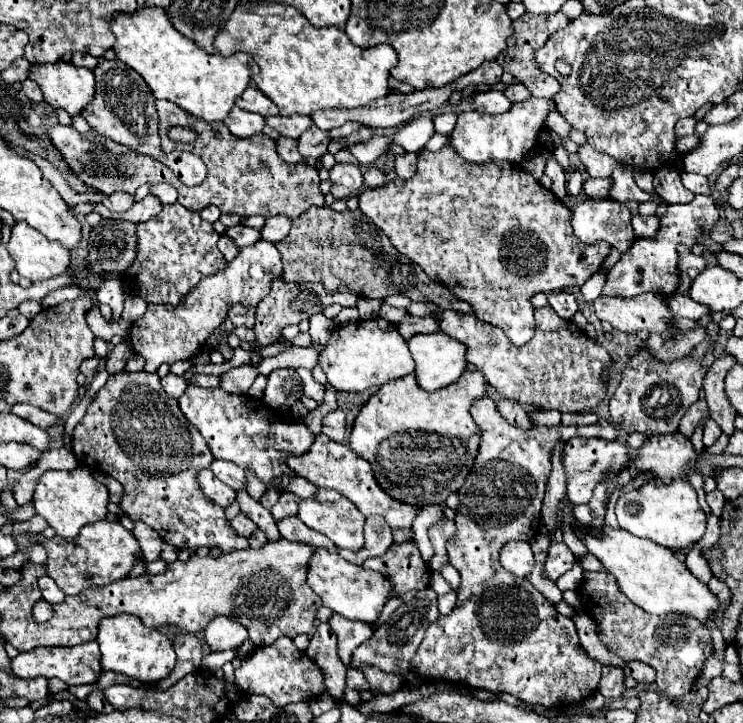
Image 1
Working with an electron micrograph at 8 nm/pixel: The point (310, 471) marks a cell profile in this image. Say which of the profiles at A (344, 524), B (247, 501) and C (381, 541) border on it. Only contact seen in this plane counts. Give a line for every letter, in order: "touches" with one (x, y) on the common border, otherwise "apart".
A: touches (345, 497)
B: apart
C: touches (383, 519)

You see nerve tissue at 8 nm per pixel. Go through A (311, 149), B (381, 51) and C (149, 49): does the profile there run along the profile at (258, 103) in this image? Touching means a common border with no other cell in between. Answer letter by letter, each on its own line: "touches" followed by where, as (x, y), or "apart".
A: apart
B: touches (267, 97)
C: touches (241, 93)

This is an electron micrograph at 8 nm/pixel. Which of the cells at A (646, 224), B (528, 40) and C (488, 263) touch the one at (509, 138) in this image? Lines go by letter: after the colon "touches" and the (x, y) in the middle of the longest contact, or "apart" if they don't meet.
A: apart
B: touches (542, 97)
C: touches (465, 158)

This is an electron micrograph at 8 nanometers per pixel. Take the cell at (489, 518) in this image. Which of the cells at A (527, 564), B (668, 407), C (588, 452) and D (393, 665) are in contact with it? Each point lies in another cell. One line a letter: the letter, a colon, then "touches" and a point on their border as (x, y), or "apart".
A: touches (503, 566)
B: touches (614, 426)
C: touches (591, 437)
D: touches (424, 635)

